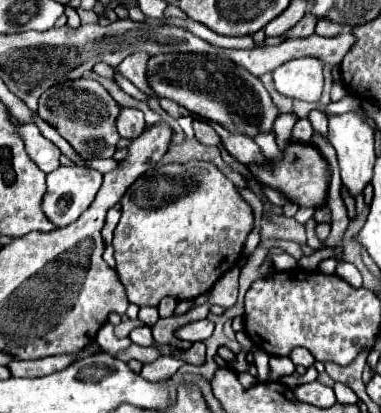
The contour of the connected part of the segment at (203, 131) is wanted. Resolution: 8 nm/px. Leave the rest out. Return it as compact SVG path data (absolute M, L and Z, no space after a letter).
M194 120L193 129L195 138L206 146L217 146L220 147L220 137L207 122L201 122Z

